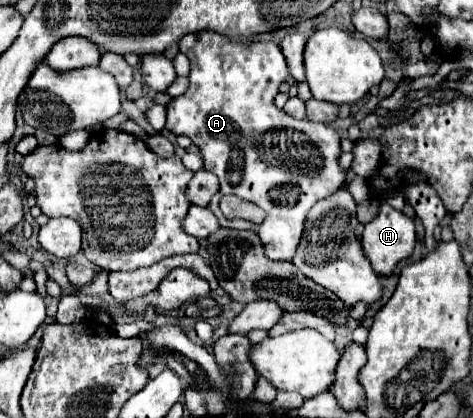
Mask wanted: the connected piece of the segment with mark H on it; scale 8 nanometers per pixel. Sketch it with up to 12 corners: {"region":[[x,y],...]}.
{"region":[[379,199],[361,243],[375,273],[413,253],[415,221]]}

